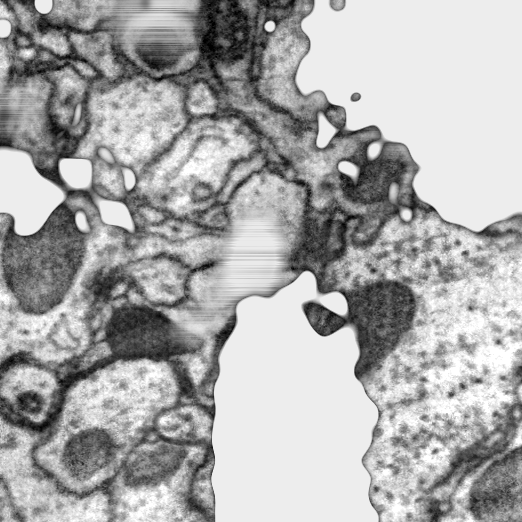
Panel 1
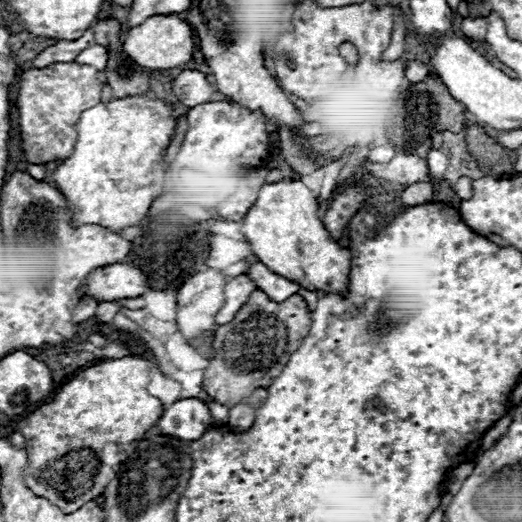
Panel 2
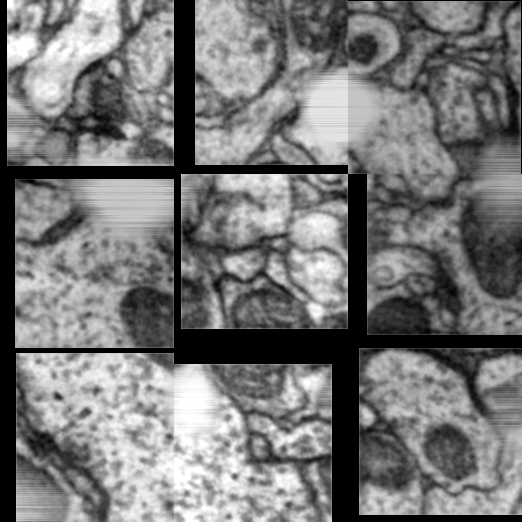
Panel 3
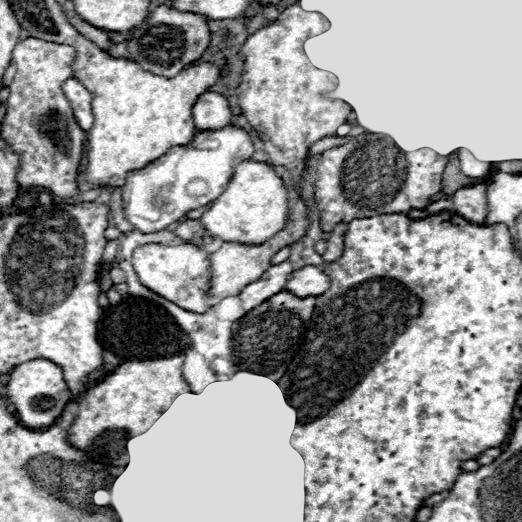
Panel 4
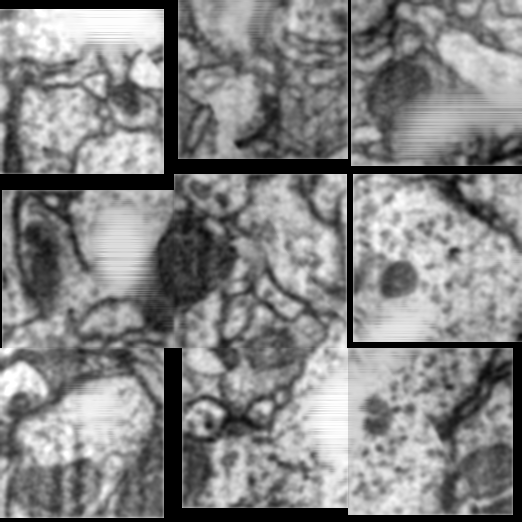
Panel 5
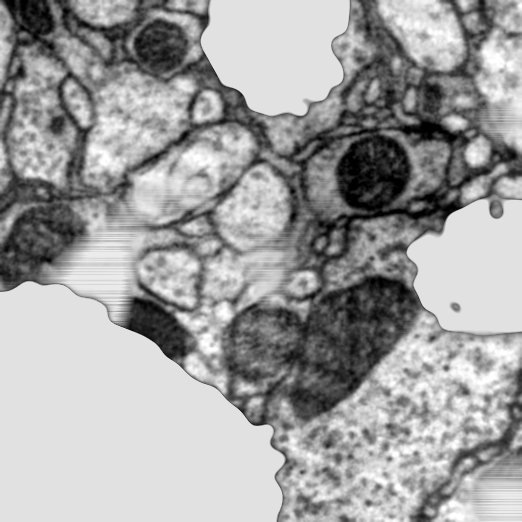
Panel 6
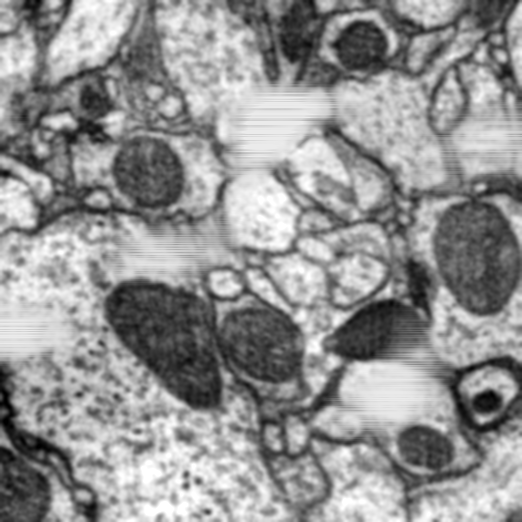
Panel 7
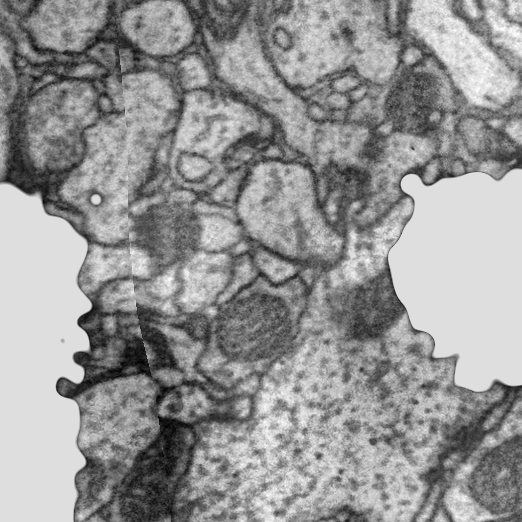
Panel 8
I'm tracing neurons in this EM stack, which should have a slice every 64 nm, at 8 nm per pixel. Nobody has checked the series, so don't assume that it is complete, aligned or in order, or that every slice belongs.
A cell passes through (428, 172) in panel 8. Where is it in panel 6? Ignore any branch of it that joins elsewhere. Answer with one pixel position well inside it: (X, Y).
(420, 206)

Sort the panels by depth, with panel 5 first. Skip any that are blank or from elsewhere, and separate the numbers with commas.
5, 2, 8, 3, 1, 7, 6, 4

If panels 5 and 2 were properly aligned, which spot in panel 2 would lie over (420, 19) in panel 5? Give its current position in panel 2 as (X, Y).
(428, 44)

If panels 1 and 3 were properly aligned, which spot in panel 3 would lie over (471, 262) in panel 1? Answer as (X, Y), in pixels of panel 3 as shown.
(65, 267)

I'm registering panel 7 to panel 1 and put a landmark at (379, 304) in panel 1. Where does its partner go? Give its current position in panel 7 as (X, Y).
(142, 304)

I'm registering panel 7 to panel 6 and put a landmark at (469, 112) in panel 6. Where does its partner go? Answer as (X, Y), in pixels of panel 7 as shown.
(52, 112)

